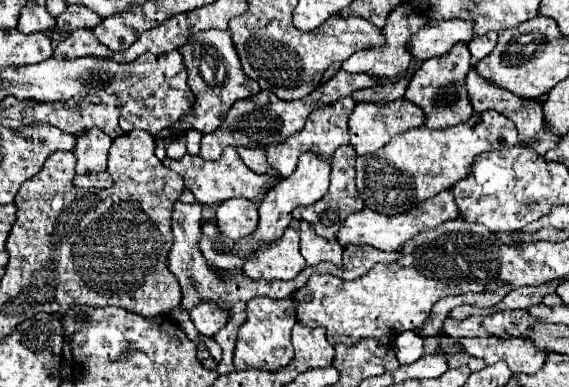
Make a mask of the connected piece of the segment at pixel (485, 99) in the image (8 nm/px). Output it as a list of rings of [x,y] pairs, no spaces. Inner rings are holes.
[[[470,67],[466,77],[468,97],[472,101],[472,107],[476,113],[482,113],[486,109],[494,109],[508,119],[514,121],[518,133],[522,135],[522,143],[532,141],[540,131],[544,123],[542,107],[532,99],[522,99],[492,81],[486,81],[476,73],[474,67]]]

